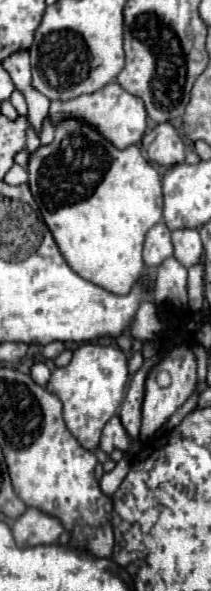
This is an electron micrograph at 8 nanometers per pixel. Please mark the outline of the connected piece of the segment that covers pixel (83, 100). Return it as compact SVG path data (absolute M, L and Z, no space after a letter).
M110 82L102 90L94 94L84 94L68 102L54 100L50 102L50 118L52 124L58 124L58 120L68 120L70 116L78 116L78 120L86 120L86 124L94 124L106 140L110 140L116 148L128 148L130 144L140 142L144 130L146 130L146 110L140 98L128 94L126 90L120 88L120 84Z

